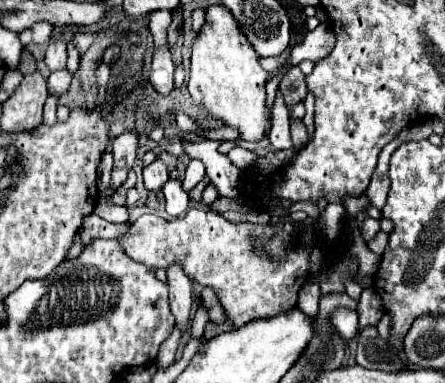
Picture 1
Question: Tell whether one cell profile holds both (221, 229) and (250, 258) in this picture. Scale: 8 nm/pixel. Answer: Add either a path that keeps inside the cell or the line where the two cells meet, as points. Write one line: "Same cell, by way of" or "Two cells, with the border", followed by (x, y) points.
Same cell, by way of (226, 254)

